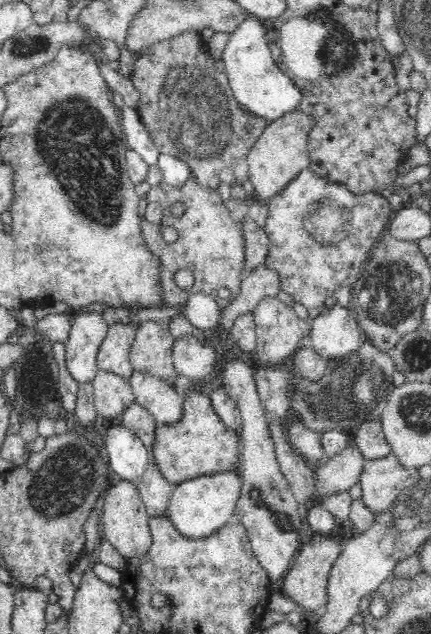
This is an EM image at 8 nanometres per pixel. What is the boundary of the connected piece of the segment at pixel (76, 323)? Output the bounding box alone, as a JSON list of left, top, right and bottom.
[65,308,108,382]

